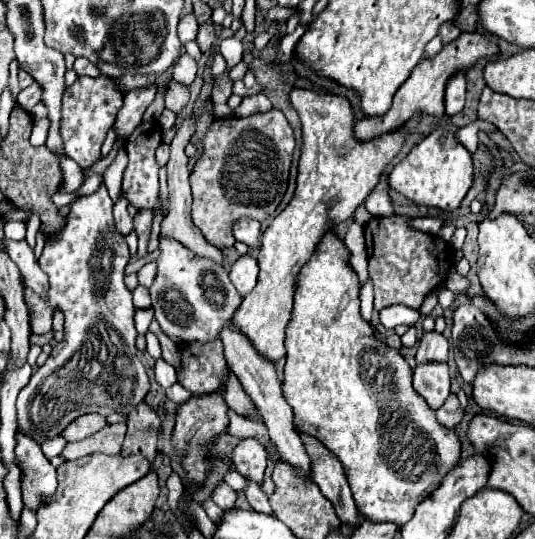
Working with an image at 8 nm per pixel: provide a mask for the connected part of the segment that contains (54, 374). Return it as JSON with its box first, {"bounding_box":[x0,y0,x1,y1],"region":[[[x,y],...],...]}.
{"bounding_box":[17,184,149,442],"region":[[[101,184],[99,190],[97,190],[95,194],[77,198],[77,200],[71,204],[71,212],[69,212],[69,216],[67,216],[67,224],[65,224],[63,232],[57,234],[55,238],[47,240],[45,250],[43,250],[43,254],[41,254],[41,258],[39,258],[41,270],[49,276],[49,298],[39,296],[28,287],[24,289],[24,300],[27,308],[29,308],[29,328],[31,328],[31,334],[47,334],[47,332],[51,332],[51,320],[53,320],[53,314],[55,314],[55,312],[63,312],[63,316],[65,316],[65,330],[63,330],[63,342],[61,342],[61,346],[57,344],[55,352],[49,354],[47,362],[31,376],[29,384],[19,392],[19,398],[17,398],[17,424],[19,424],[19,430],[21,430],[21,434],[33,438],[35,442],[43,442],[43,440],[47,440],[47,438],[59,436],[59,434],[63,432],[65,424],[73,422],[75,418],[79,418],[79,416],[83,416],[83,414],[95,412],[95,414],[101,414],[101,416],[109,416],[109,414],[117,412],[117,414],[125,414],[125,416],[127,416],[127,414],[145,398],[145,394],[149,392],[149,378],[147,378],[145,368],[143,368],[141,360],[137,358],[137,350],[135,350],[135,336],[137,336],[137,330],[135,330],[135,324],[133,324],[135,308],[133,308],[133,302],[131,302],[131,292],[127,290],[127,286],[125,286],[125,282],[123,282],[125,266],[127,266],[127,262],[129,262],[129,248],[127,248],[125,238],[115,230],[111,210],[113,210],[113,202],[111,202],[111,198],[109,198],[109,194],[107,194],[105,184]]]}

